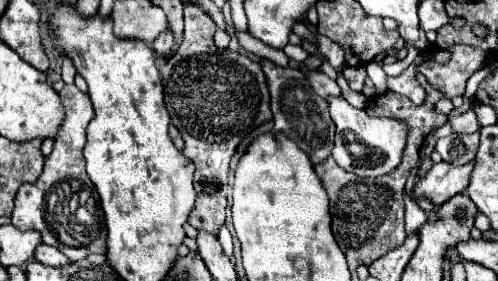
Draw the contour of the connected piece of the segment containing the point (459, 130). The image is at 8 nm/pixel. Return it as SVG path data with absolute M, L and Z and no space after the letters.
M473 110L459 112L459 114L451 116L449 124L451 124L455 134L469 134L469 132L477 132L479 130L479 124L477 124L477 118L475 118Z

